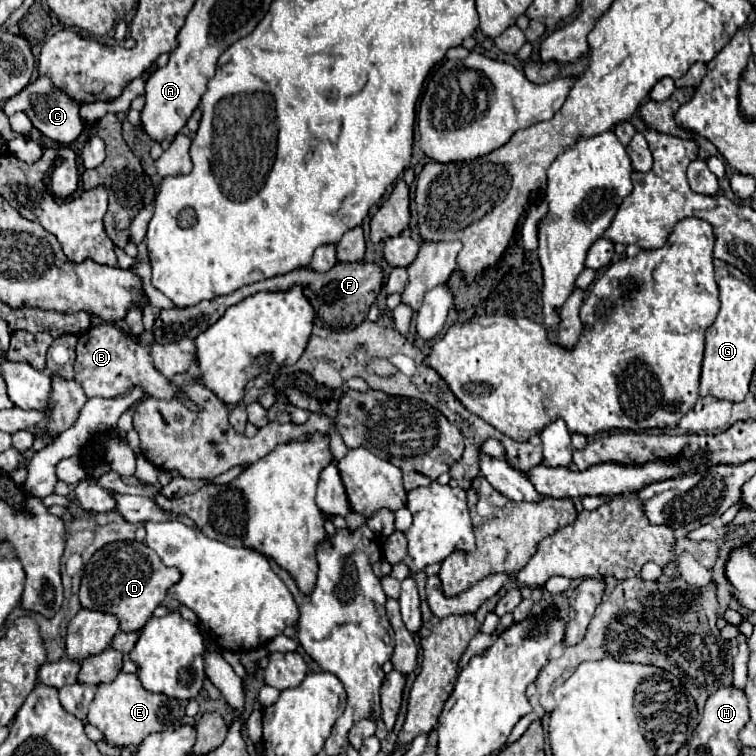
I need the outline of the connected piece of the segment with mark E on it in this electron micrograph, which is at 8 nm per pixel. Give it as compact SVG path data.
M123 671L117 675L115 681L99 685L87 715L87 721L103 731L107 743L113 743L117 747L139 745L149 733L171 731L179 719L179 701L175 697L145 691L137 675Z

